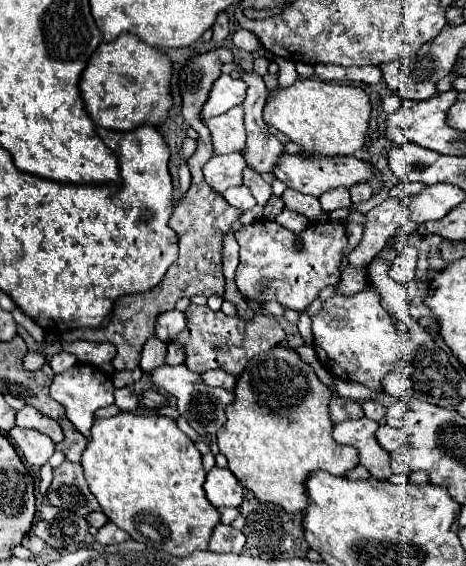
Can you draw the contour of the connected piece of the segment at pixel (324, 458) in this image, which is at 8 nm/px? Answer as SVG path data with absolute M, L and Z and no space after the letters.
M276 345L274 349L270 349L270 351L266 351L266 353L258 355L258 357L254 357L254 359L250 359L248 365L246 365L246 369L244 369L244 373L238 377L238 383L236 383L234 393L236 393L236 401L226 407L226 417L228 417L228 421L226 421L226 427L220 429L220 433L216 435L216 443L218 443L218 447L220 447L220 453L226 455L226 459L228 459L228 469L236 475L236 479L240 481L240 485L246 487L246 489L250 489L260 501L280 505L280 507L286 509L288 513L304 513L304 511L306 511L306 505L308 505L308 497L306 497L306 487L304 487L304 483L306 483L306 477L310 477L310 473L314 473L314 471L328 471L328 473L332 473L332 475L346 475L350 469L354 469L354 467L360 463L360 461L358 461L358 451L356 451L354 447L340 445L340 443L336 443L336 441L332 439L332 435L330 435L334 423L330 421L330 415L328 415L328 413L330 413L330 405L328 405L328 403L332 401L334 393L316 377L314 369L312 369L310 365L306 365L306 363L300 361L300 357L298 357L298 353L296 353L294 349Z

